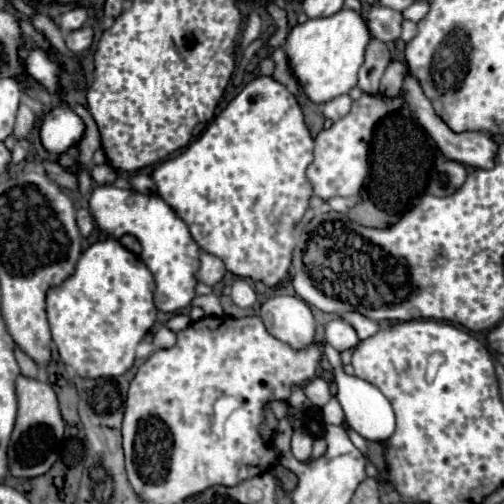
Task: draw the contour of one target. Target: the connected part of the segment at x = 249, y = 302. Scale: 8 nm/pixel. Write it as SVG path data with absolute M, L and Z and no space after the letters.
M236 279L236 281L232 283L232 293L230 293L230 297L232 297L232 301L234 301L238 307L242 307L242 309L252 307L254 301L258 299L250 279Z

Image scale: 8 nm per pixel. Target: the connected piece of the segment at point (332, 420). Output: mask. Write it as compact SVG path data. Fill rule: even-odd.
M332 397L320 411L322 411L322 419L326 425L342 425L344 423L344 411L336 397Z

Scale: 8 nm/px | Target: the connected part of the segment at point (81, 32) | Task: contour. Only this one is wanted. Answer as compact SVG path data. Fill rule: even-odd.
M82 27L78 31L70 31L66 35L66 47L72 51L72 53L82 53L90 47L92 43L92 29L90 27Z

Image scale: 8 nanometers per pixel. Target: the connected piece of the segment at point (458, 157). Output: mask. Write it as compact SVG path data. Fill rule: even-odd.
M404 75L402 81L402 97L408 103L410 111L414 113L414 117L418 119L418 123L424 127L424 131L434 139L436 147L452 161L458 161L462 165L470 165L470 167L482 167L482 169L490 169L494 167L494 159L498 153L498 143L486 135L486 133L476 133L476 131L466 131L466 133L454 133L446 127L446 123L442 123L442 119L438 119L438 115L434 115L434 109L430 107L430 101L426 99L426 95L422 95L422 89L418 87L418 81L410 75Z

